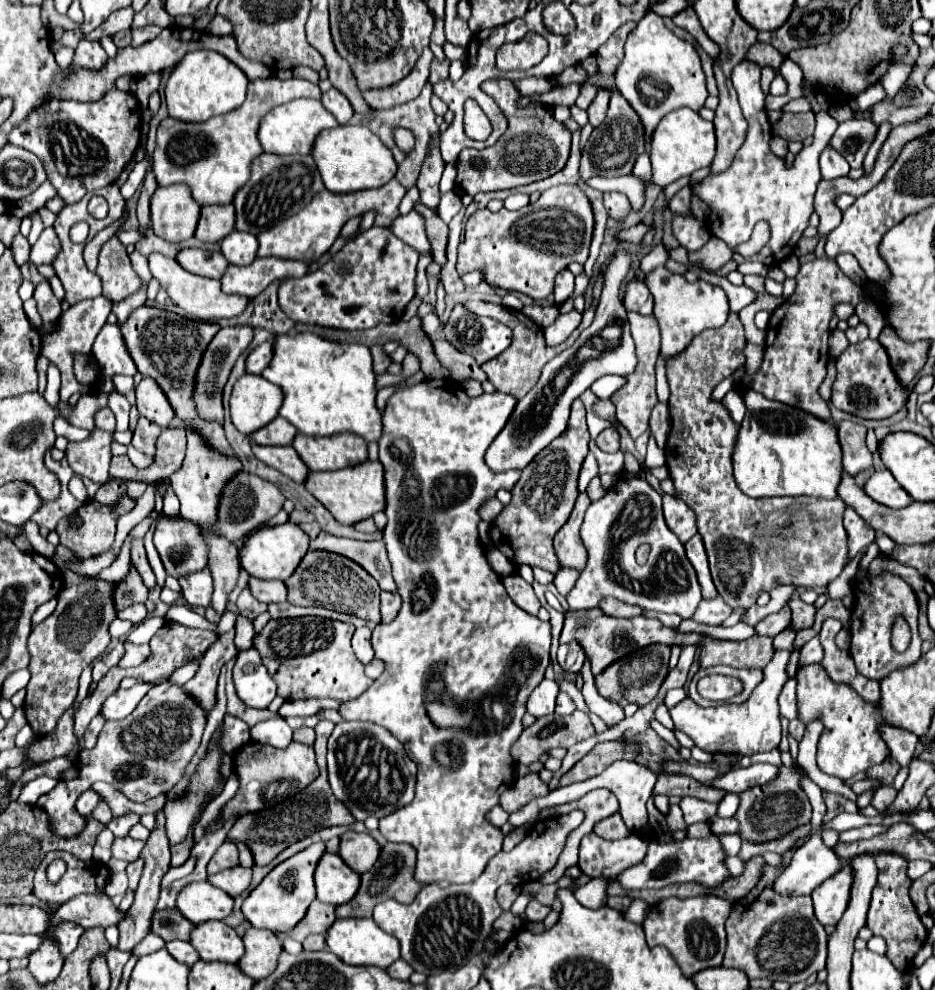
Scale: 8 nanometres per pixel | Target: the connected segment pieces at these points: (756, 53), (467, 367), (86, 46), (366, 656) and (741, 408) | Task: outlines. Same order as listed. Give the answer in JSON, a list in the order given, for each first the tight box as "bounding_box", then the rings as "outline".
[{"bounding_box":[746,43,784,69],"outline":[[[754,43],[754,47],[748,51],[746,59],[752,59],[752,61],[760,63],[760,67],[772,65],[774,69],[778,69],[780,63],[784,61],[782,55],[772,45],[768,45],[768,43]]]},{"bounding_box":[434,339,488,381],"outline":[[[434,339],[434,347],[436,347],[436,357],[440,359],[440,363],[444,363],[444,367],[448,367],[452,371],[452,379],[456,379],[456,381],[460,381],[462,377],[472,377],[478,381],[488,379],[472,355],[458,351],[446,339]]]},{"bounding_box":[74,38,106,69],"outline":[[[83,38],[78,43],[74,54],[74,67],[88,67],[88,69],[98,69],[104,65],[106,51],[98,41],[89,41]]]},{"bounding_box":[352,627,374,665],"outline":[[[360,627],[360,629],[356,629],[356,633],[352,637],[352,649],[364,665],[374,659],[374,649],[372,649],[372,643],[370,643],[370,635],[372,635],[372,631],[368,627]]]},{"bounding_box":[722,389,746,423],"outline":[[[738,389],[728,391],[728,393],[726,393],[726,397],[722,399],[722,403],[728,407],[730,417],[732,417],[736,423],[742,423],[744,415],[746,415],[746,403],[744,403],[744,399],[742,399],[740,391],[738,391]]]}]

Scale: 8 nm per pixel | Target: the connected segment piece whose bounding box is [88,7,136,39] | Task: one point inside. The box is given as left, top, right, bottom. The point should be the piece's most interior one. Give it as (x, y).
(122, 19)

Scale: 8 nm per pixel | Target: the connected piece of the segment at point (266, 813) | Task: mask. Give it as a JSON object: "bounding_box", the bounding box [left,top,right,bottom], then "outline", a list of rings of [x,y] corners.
{"bounding_box":[226,721,354,867],"outline":[[[320,721],[316,725],[316,743],[314,743],[314,751],[316,751],[316,762],[319,767],[320,777],[316,781],[312,781],[306,789],[302,789],[298,795],[286,799],[280,805],[256,811],[256,813],[244,813],[236,819],[236,823],[232,825],[230,833],[226,835],[226,841],[232,843],[246,843],[248,849],[254,855],[254,865],[262,867],[268,865],[280,851],[284,851],[288,845],[320,831],[332,825],[352,825],[354,819],[350,815],[350,811],[344,807],[344,803],[340,803],[330,789],[327,773],[327,742],[330,733],[334,729],[334,723],[330,721]]]}

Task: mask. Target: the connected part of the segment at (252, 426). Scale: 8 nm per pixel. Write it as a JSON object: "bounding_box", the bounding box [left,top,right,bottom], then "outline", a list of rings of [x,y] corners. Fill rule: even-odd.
{"bounding_box":[230,373,284,435],"outline":[[[244,373],[236,381],[230,397],[232,423],[240,433],[250,435],[278,417],[282,401],[284,391],[278,385],[262,379],[262,375]]]}

